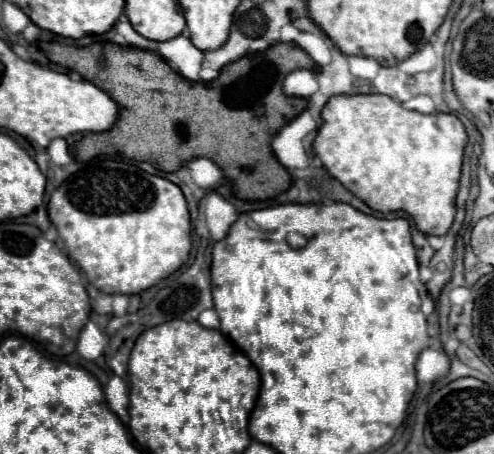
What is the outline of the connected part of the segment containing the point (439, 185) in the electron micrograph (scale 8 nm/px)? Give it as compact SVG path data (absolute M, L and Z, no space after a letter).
M333 95L327 105L321 111L321 127L317 131L317 137L313 141L313 149L315 155L323 161L325 169L337 179L341 181L353 195L357 195L359 199L363 199L371 209L389 213L389 211L405 211L413 217L417 229L425 235L445 235L455 219L455 195L459 189L459 175L461 175L461 161L463 161L463 149L465 149L465 141L467 141L467 133L463 123L453 115L453 113L419 113L419 111L409 111L405 109L399 101L387 97L387 95Z

